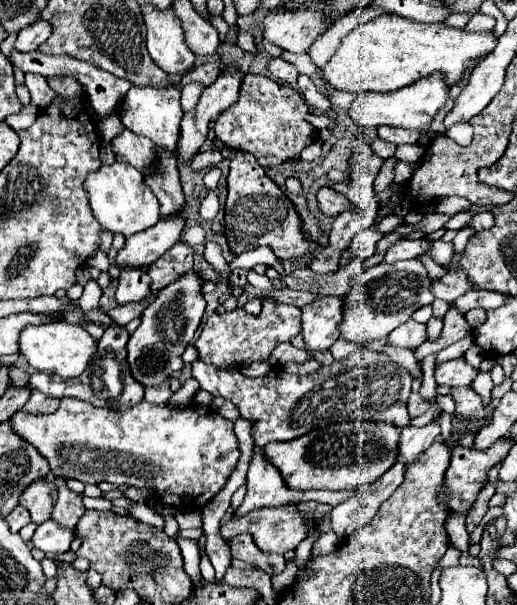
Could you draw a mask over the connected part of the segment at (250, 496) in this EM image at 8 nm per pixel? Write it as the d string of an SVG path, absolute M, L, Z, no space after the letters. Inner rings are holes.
M254 448L256 454L250 462L250 468L248 468L248 494L244 498L244 502L234 510L234 518L242 518L246 516L248 512L252 510L258 510L262 506L284 506L284 504L300 504L300 502L306 502L306 500L318 500L318 502L330 502L330 504L340 504L340 502L346 502L348 498L356 496L356 492L350 492L350 490L344 490L344 492L320 492L320 490L308 490L308 492L298 492L298 490L290 490L286 488L278 468L274 468L270 462L266 462L266 458L262 456L262 450L260 448Z

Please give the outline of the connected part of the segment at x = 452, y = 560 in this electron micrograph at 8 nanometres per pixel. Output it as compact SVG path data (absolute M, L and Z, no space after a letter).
M450 544L448 546L448 550L446 550L446 554L444 554L444 558L438 562L438 566L440 568L446 568L446 566L456 566L458 564L458 560L460 560L460 550L454 546L454 544Z

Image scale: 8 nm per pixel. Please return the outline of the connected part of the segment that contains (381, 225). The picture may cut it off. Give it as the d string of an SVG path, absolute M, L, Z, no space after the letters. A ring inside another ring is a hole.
M392 214L392 216L386 216L382 222L378 222L378 224L376 224L376 230L382 232L382 234L388 234L388 232L392 232L398 224L404 224L404 220Z

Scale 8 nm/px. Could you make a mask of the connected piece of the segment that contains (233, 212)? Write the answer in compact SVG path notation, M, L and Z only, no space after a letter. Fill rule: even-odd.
M236 152L228 174L228 198L224 216L224 236L234 256L258 248L270 246L282 260L298 258L316 246L302 228L300 214L296 212L290 198L278 188L278 184L266 176L264 168L246 152Z

